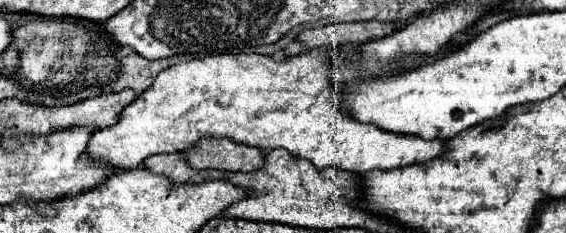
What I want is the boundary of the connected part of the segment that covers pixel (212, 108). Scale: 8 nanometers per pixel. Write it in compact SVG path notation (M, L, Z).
M310 50L300 56L288 56L280 62L270 56L255 53L220 52L200 60L180 62L158 74L154 86L142 92L120 116L116 126L98 130L88 144L90 156L102 158L120 170L138 168L148 156L160 152L180 152L196 146L204 138L228 138L236 144L254 146L260 150L284 148L296 158L310 160L316 168L340 168L348 172L370 172L370 170L392 170L408 164L426 162L444 150L442 140L428 142L420 138L400 136L384 132L372 124L360 124L350 116L340 116L334 110L332 92L334 68L330 66L328 50Z

